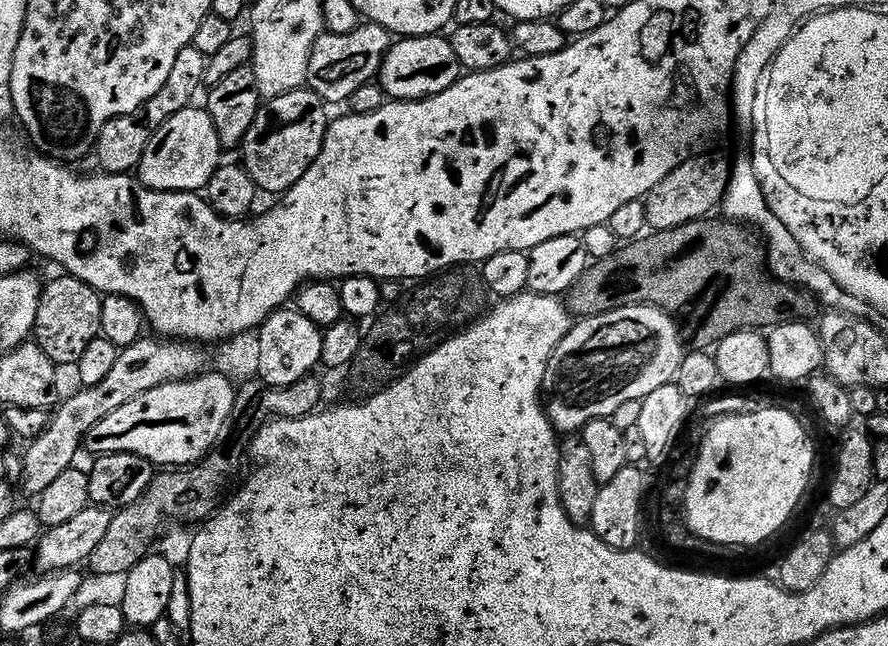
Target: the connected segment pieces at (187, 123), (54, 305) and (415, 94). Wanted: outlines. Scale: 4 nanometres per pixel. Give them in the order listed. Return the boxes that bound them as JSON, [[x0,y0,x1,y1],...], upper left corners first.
[[138,106,222,192],[34,274,102,366],[378,35,461,101]]

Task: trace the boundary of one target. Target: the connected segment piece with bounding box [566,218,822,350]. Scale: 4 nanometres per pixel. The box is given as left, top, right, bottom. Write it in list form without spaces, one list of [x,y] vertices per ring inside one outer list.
[[[705,218],[665,232],[653,231],[641,236],[639,240],[617,247],[613,256],[593,263],[584,271],[580,282],[567,293],[566,303],[580,318],[599,316],[601,312],[610,312],[613,308],[625,308],[631,304],[648,304],[651,308],[663,308],[669,314],[676,314],[679,308],[694,303],[707,288],[716,288],[712,292],[716,301],[696,332],[695,347],[700,350],[715,349],[716,345],[735,332],[771,330],[772,320],[781,320],[783,324],[812,322],[822,312],[822,305],[816,296],[799,287],[777,283],[769,275],[765,245],[751,227],[725,218]]]

